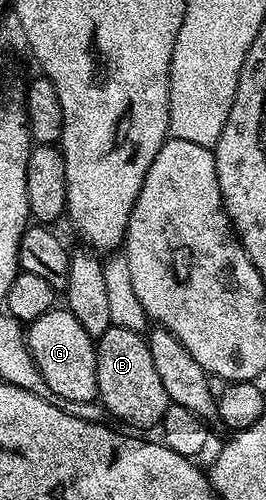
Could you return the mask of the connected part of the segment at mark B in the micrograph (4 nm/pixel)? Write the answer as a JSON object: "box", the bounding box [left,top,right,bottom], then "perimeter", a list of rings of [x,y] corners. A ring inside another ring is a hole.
{"box":[96,325,172,432],"perimeter":[[[110,325],[102,336],[96,339],[96,380],[98,398],[106,405],[106,410],[114,418],[123,422],[123,427],[138,432],[150,430],[159,425],[164,412],[172,405],[164,383],[156,373],[152,352],[148,352],[146,338],[141,333]],[[130,426],[135,426],[130,427]]]}

